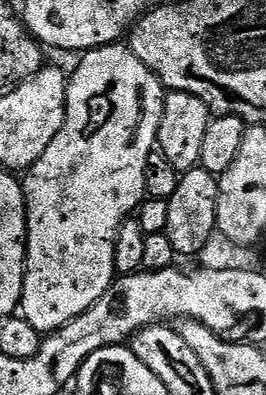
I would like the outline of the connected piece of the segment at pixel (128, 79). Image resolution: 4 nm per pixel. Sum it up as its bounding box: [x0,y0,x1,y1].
[21,44,163,334]

